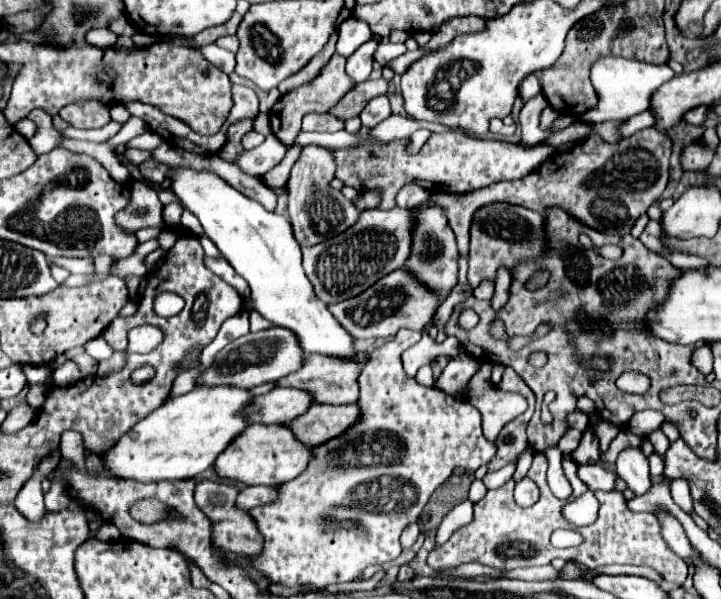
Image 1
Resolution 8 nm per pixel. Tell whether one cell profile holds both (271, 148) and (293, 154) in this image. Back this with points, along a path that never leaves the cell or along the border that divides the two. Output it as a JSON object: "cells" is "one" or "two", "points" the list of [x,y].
{"cells":"two","points":[[260,178],[281,162],[288,149]]}

